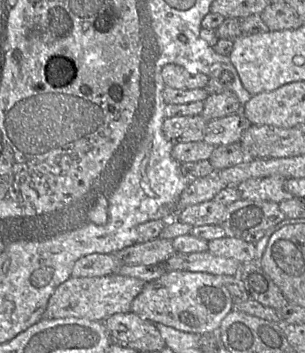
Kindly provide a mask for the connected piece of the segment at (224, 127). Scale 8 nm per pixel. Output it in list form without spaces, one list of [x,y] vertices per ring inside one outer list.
[[[242,112],[207,121],[203,141],[214,147],[239,143],[242,134],[250,125]]]

